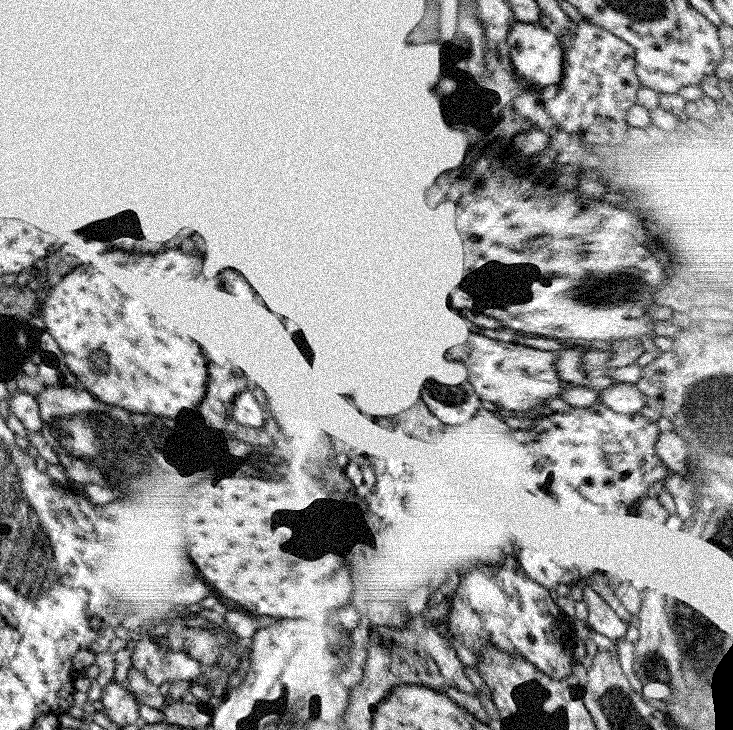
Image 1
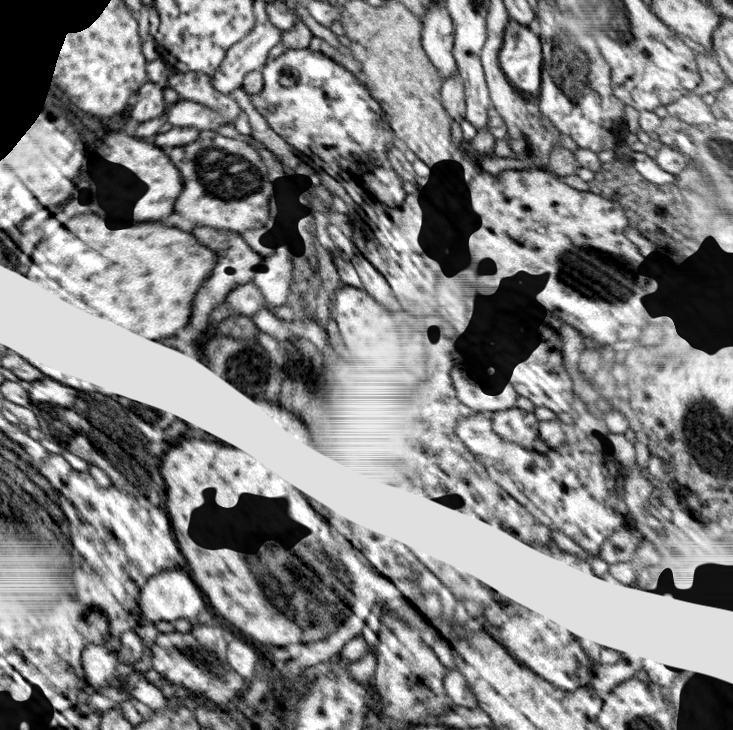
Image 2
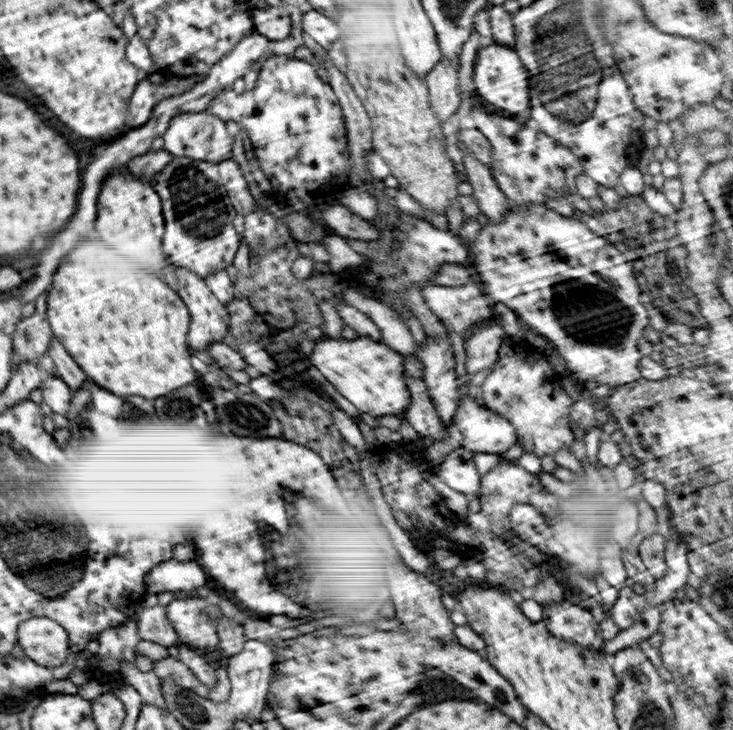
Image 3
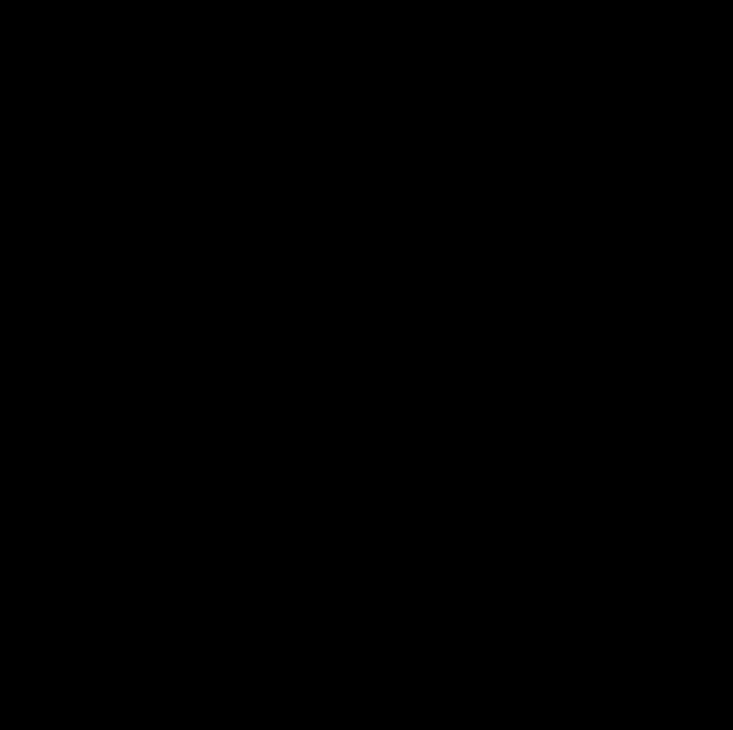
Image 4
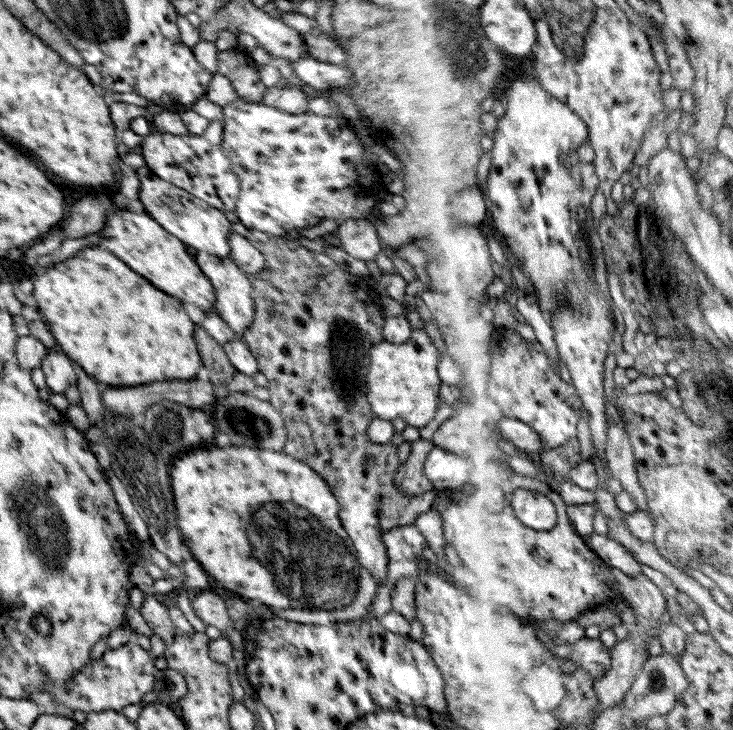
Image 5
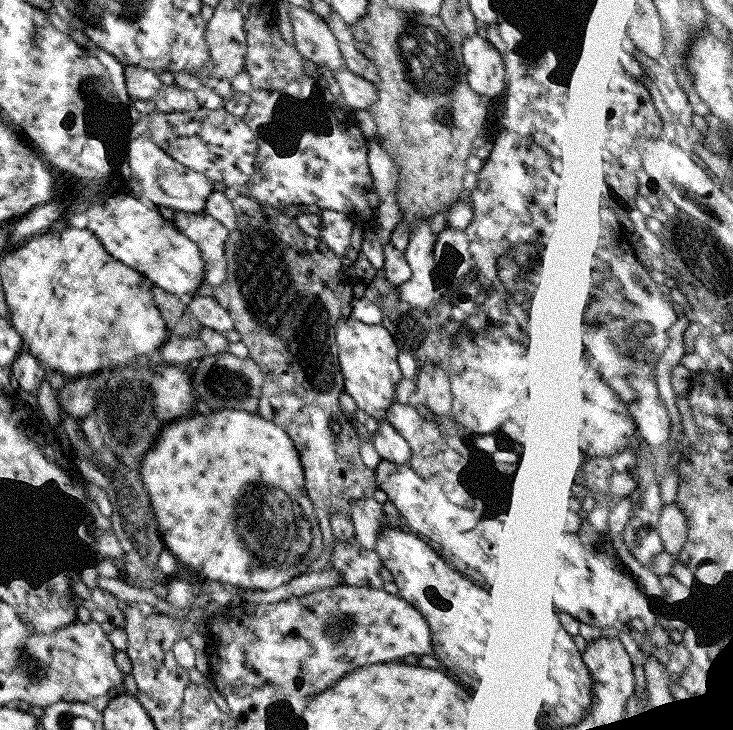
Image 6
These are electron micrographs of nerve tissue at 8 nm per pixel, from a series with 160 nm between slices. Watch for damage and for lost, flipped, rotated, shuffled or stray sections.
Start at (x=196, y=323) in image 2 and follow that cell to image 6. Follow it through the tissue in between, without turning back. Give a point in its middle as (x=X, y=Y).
(x=204, y=231)

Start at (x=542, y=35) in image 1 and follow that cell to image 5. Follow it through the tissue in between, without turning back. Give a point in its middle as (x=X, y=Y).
(x=509, y=25)

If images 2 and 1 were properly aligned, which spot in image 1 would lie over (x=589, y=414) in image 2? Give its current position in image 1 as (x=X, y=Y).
(x=591, y=409)

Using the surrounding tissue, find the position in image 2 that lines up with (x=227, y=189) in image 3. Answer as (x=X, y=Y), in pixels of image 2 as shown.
(x=253, y=154)

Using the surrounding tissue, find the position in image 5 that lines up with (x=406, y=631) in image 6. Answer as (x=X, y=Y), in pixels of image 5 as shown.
(x=419, y=680)

